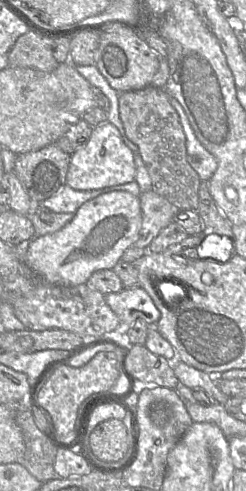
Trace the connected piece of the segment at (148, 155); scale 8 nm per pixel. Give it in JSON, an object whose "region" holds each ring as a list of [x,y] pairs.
{"region":[[[147,86],[119,92],[119,114],[126,136],[138,147],[152,182],[152,191],[177,209],[196,210],[201,180],[187,161],[186,137],[180,118],[164,88]]]}

